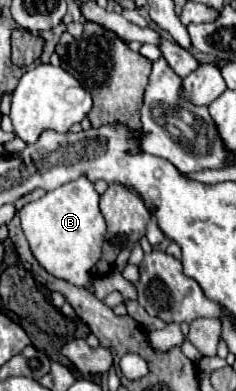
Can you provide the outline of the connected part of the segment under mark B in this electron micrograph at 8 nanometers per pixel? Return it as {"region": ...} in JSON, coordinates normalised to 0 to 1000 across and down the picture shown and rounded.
{"region":[[[364,450],[314,465],[263,471],[237,486],[195,491],[178,506],[119,517],[85,542],[93,593],[127,624],[136,655],[220,706],[280,716],[314,731],[364,737],[390,716],[390,685],[424,660],[432,619],[445,619],[449,570],[415,532],[415,491]]]}

